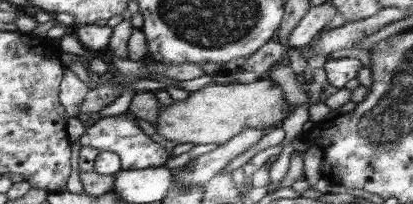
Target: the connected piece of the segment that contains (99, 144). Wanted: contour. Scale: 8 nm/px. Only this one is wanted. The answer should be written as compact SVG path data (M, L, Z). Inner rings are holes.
M129 109L118 116L107 116L100 118L92 126L86 128L80 137L82 146L93 146L101 152L113 152L122 160L123 170L134 170L141 168L165 166L169 159L168 151L165 151L159 143L147 137L141 127L137 125L133 113Z

